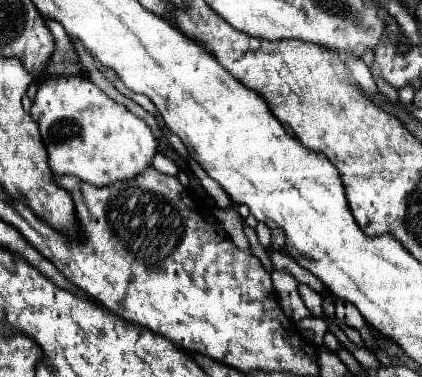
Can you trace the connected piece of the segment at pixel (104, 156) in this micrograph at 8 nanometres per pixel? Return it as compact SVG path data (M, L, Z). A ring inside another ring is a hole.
M52 76L44 80L38 88L30 114L40 126L40 134L48 152L48 166L58 176L72 174L94 186L108 186L116 180L130 180L140 174L146 166L150 166L150 160L158 152L150 128L82 76Z

